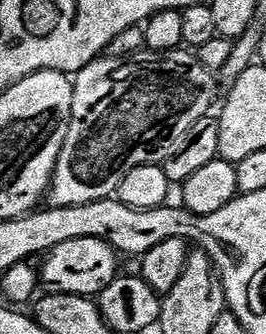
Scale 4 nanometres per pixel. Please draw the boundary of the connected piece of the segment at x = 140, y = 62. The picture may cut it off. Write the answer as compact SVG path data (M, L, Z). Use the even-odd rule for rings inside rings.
M182 47L165 53L150 52L149 57L145 56L102 55L76 73L71 123L47 194L50 206L71 207L112 198L135 167L164 166L170 157L179 155L189 141L195 123L210 116L209 108L217 97L219 81L210 69L201 65L196 52Z

